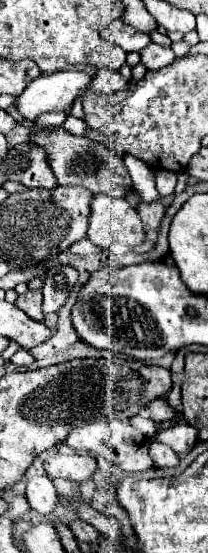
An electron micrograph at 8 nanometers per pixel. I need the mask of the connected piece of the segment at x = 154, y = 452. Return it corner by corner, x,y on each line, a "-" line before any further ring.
153,441
151,443
151,459
155,461
155,467
161,467
161,469
167,469
167,467
177,467
179,465
179,457
173,449
169,449
167,445
163,443
157,443

